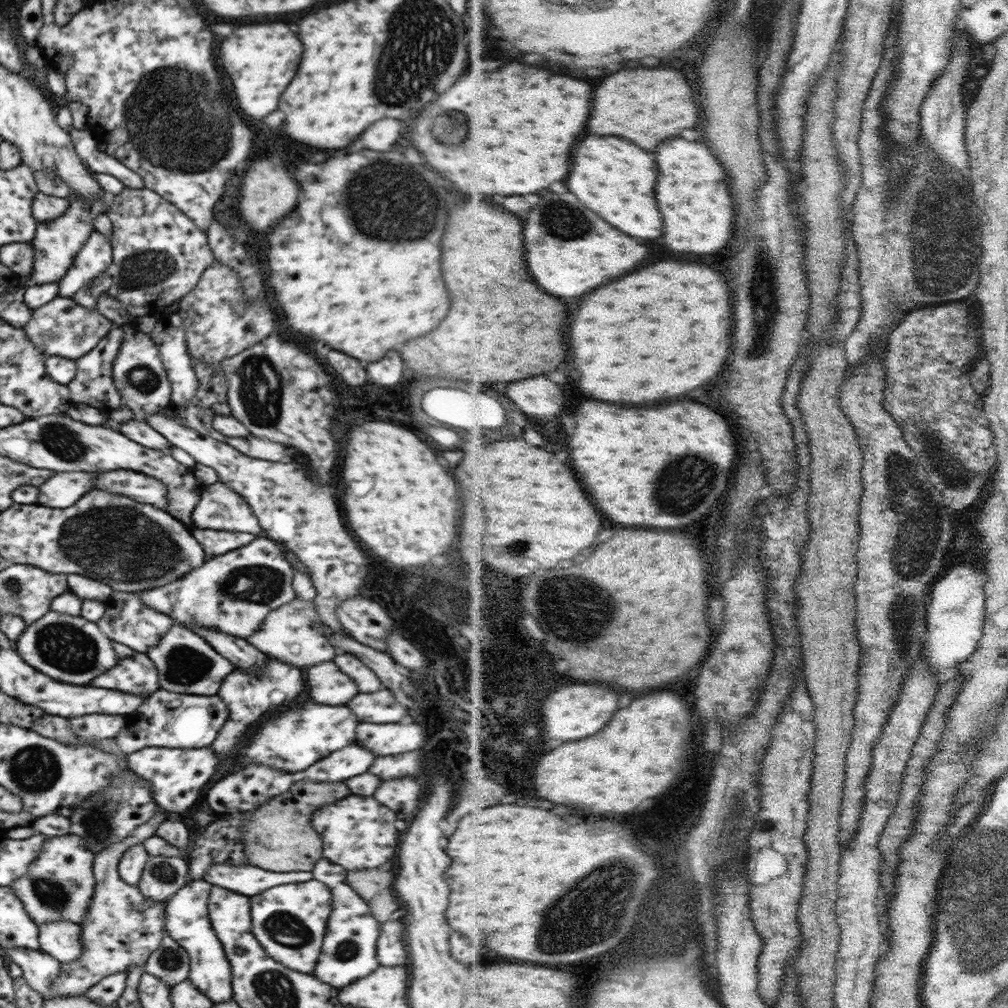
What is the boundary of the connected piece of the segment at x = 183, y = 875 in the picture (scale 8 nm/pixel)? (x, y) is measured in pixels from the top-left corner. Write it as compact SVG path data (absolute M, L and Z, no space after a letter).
M152 856L145 864L136 888L146 898L165 902L187 884L188 875L186 858Z

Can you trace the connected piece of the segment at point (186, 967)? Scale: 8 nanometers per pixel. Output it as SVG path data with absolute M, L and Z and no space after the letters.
M167 933L160 946L151 952L144 964L145 972L158 977L172 987L188 978L190 972L189 956Z

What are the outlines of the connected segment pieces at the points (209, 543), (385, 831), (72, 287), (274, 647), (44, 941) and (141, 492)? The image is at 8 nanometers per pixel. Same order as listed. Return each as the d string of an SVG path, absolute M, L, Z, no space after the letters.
M196 528L192 534L204 546L204 552L210 556L218 556L218 554L236 550L254 540L254 534L246 534L246 532L220 532L220 530Z
M346 796L338 802L318 807L311 816L311 826L320 835L324 844L322 856L346 870L378 868L396 854L398 830L394 826L396 814L378 804L374 798Z
M94 230L86 244L74 257L72 266L57 283L59 296L72 298L78 291L87 286L90 281L102 276L113 261L111 240Z
M296 597L266 615L260 630L254 632L254 646L260 652L268 654L270 658L278 658L280 662L294 664L298 668L314 666L318 662L328 662L334 658L334 648L330 646L330 641L322 636L322 632L312 626L314 622L320 622L320 620L313 600L302 600Z
M67 920L47 923L39 926L39 948L61 964L77 961L83 951L81 926Z
M130 470L106 472L106 474L98 476L96 488L98 490L102 488L112 494L128 496L128 498L142 502L142 504L148 502L148 504L154 504L162 510L166 506L166 486L162 486L162 482L158 482L156 478L144 476L140 472L130 472Z

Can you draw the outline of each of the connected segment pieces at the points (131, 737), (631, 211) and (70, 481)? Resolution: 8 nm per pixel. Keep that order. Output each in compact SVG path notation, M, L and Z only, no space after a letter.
M158 689L152 693L148 700L142 702L142 706L128 714L128 730L120 730L118 736L113 738L118 748L124 754L132 754L136 750L142 750L146 746L164 746L164 748L204 748L210 746L220 728L222 722L228 720L228 708L222 704L218 695L194 696L194 694L178 694Z
M592 134L578 148L574 168L578 170L570 174L572 192L608 222L636 238L658 238L664 234L664 218L656 198L660 168L650 152L628 138Z
M64 472L56 474L54 478L46 480L40 486L38 494L38 505L50 506L50 508L68 508L80 496L92 490L92 480L98 474L84 474L84 472Z

